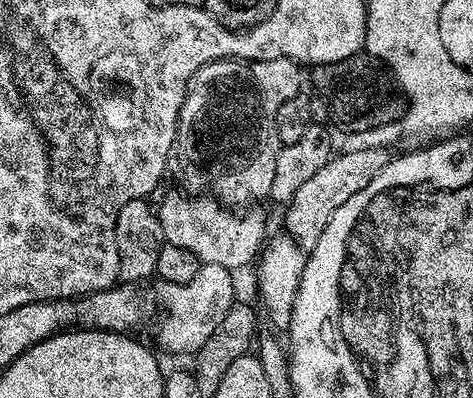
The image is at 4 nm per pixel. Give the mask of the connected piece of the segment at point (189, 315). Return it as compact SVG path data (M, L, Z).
M199 264L196 279L187 285L166 285L163 288L162 301L166 304L166 318L158 325L159 350L167 349L170 353L198 354L201 347L212 336L212 331L223 322L230 308L235 305L235 274L219 265Z

